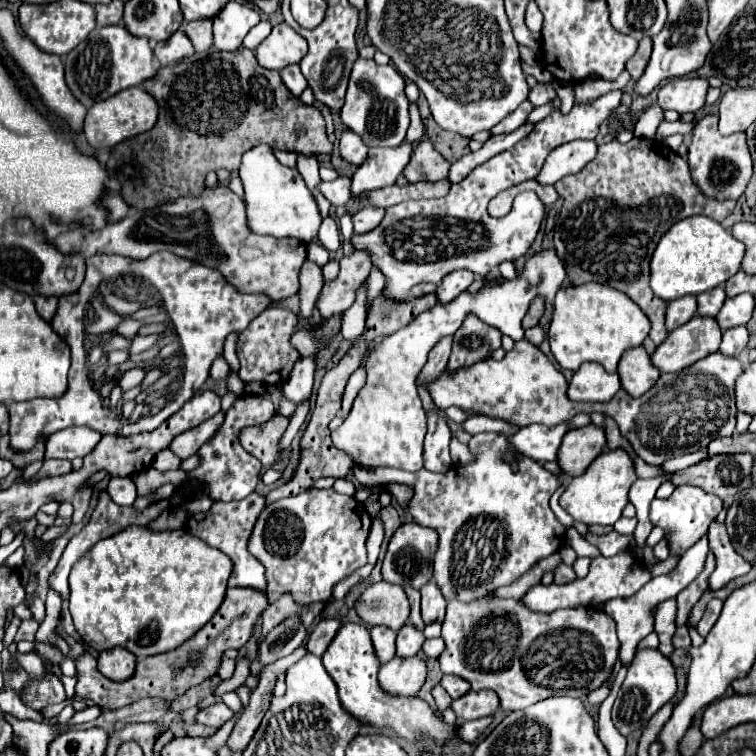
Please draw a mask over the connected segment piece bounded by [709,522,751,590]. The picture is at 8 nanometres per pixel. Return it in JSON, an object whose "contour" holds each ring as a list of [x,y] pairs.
{"contour":[[[713,522],[709,526],[709,548],[715,552],[715,558],[717,558],[717,568],[709,580],[711,590],[723,588],[727,582],[731,582],[751,570],[751,564],[735,552],[735,548],[727,536],[725,524]]]}

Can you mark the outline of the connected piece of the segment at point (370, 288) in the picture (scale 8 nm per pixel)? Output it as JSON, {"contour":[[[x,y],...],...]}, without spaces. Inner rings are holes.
{"contour":[[[371,272],[371,276],[369,276],[369,280],[367,280],[367,312],[369,312],[369,308],[371,308],[371,304],[373,304],[373,300],[379,296],[379,292],[383,290],[383,276],[379,276],[379,272]]]}

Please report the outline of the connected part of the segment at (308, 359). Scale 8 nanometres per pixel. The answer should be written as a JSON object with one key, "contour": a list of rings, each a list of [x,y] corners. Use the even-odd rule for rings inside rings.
{"contour":[[[305,356],[305,358],[301,358],[295,364],[289,380],[283,384],[283,394],[287,398],[291,398],[295,404],[299,404],[303,398],[311,396],[315,368],[317,368],[317,356]]]}

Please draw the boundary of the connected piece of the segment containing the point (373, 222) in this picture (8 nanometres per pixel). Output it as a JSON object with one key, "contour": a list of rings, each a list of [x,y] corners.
{"contour":[[[367,206],[359,212],[355,212],[352,216],[353,228],[356,234],[363,234],[363,232],[371,232],[377,224],[381,224],[385,216],[383,208],[375,208],[375,206]]]}

